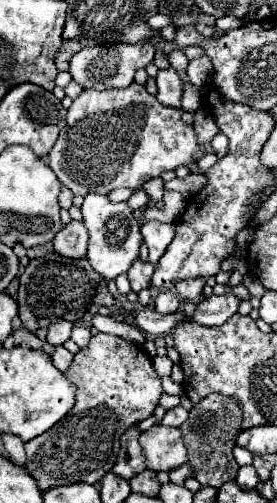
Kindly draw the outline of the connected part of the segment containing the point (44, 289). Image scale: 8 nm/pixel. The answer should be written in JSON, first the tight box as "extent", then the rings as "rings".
{"extent":[17,251,103,331],"rings":[[[51,251],[39,259],[31,259],[31,263],[25,267],[19,279],[17,291],[19,317],[23,321],[23,327],[29,331],[37,331],[39,327],[47,327],[57,319],[65,319],[71,323],[83,319],[85,311],[89,311],[89,307],[93,305],[95,291],[101,283],[103,277],[97,271],[93,271],[87,257],[67,259]]]}

